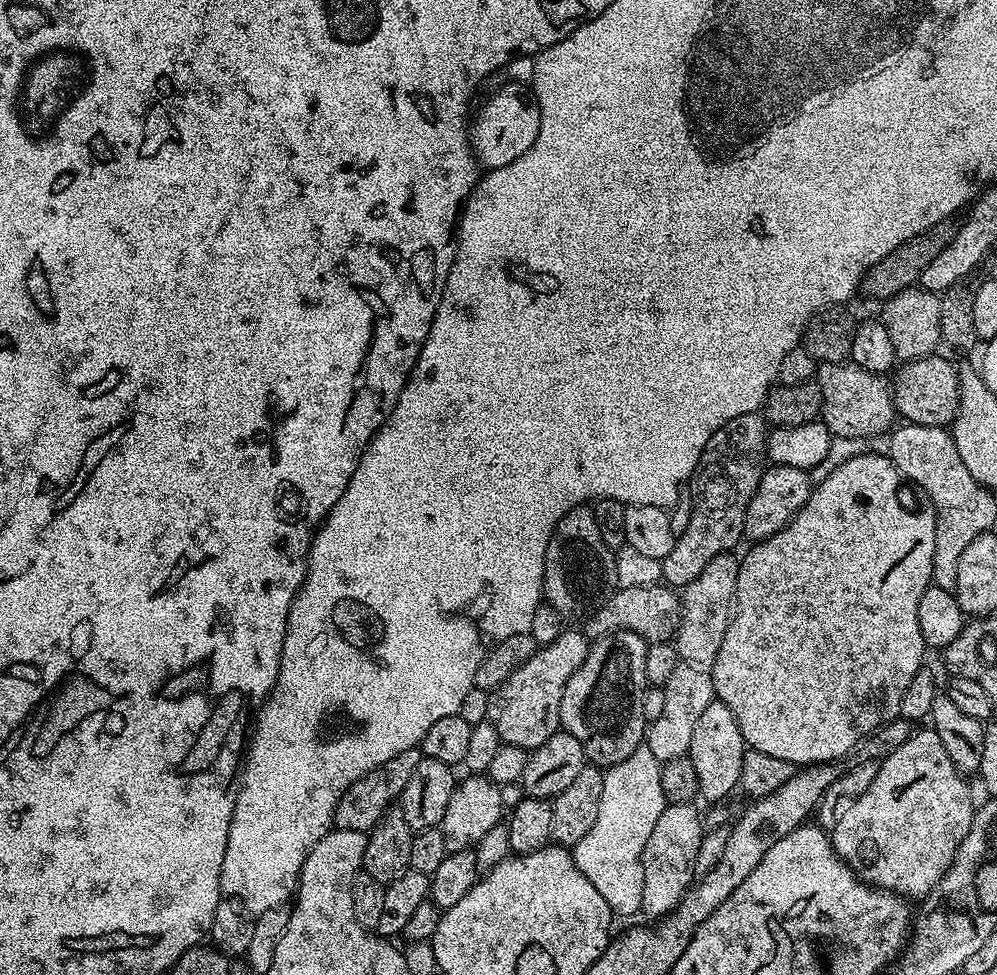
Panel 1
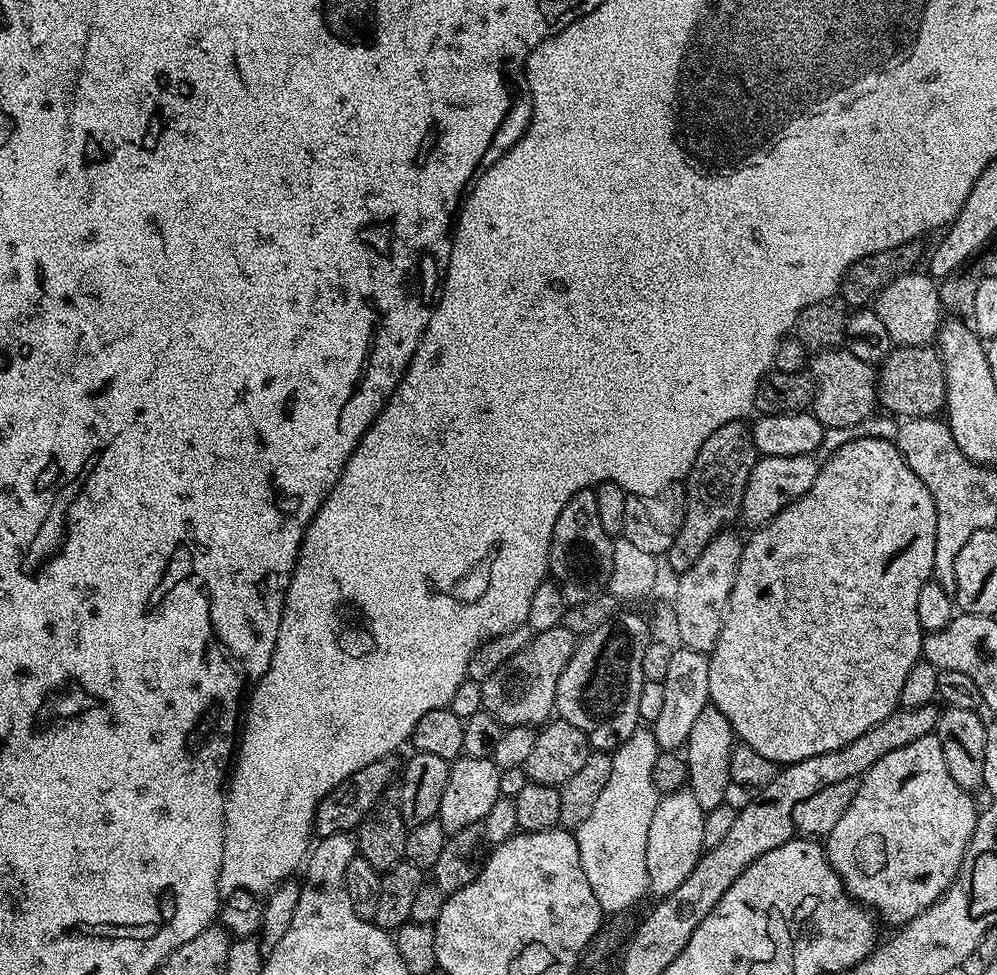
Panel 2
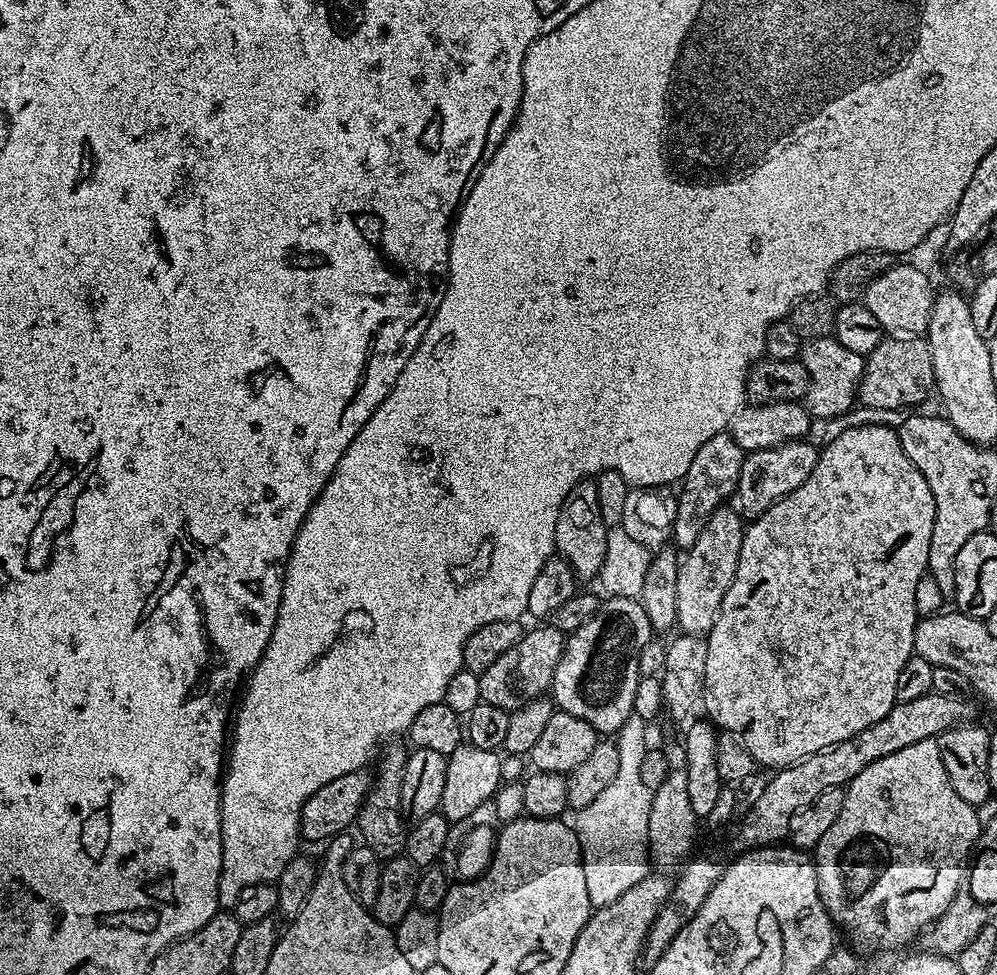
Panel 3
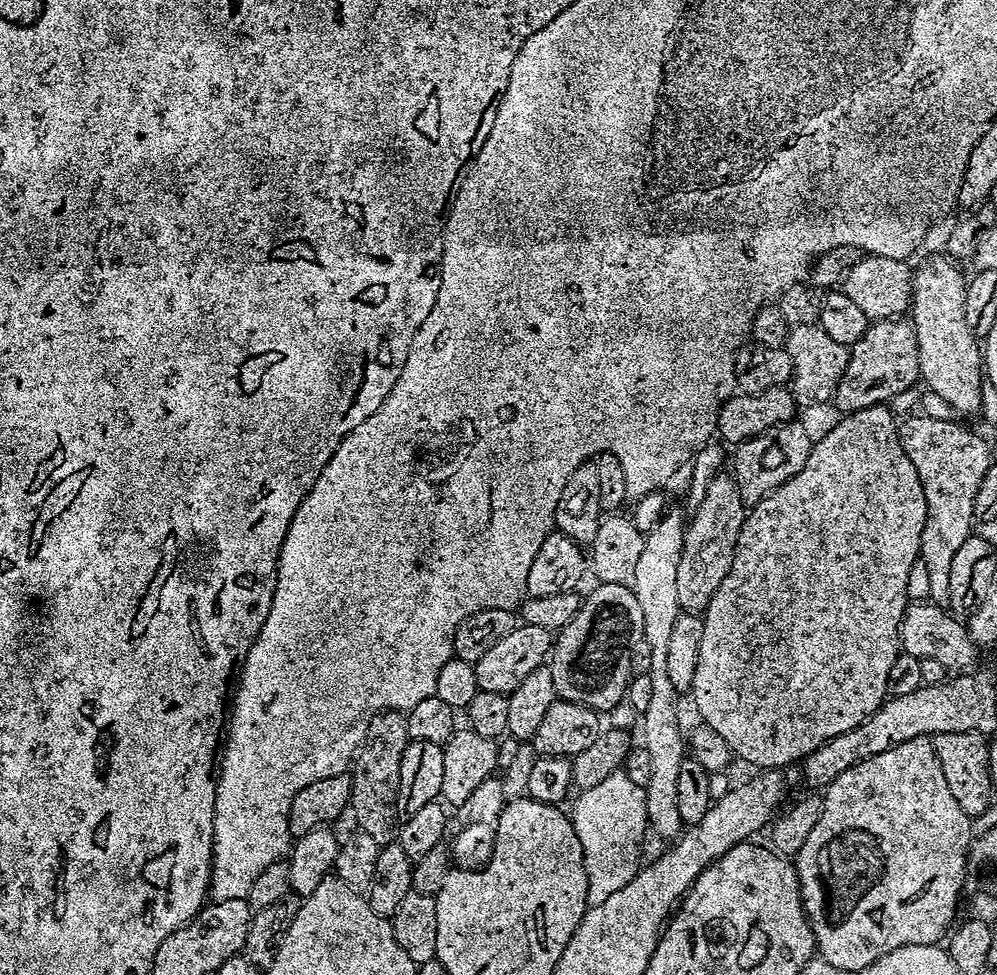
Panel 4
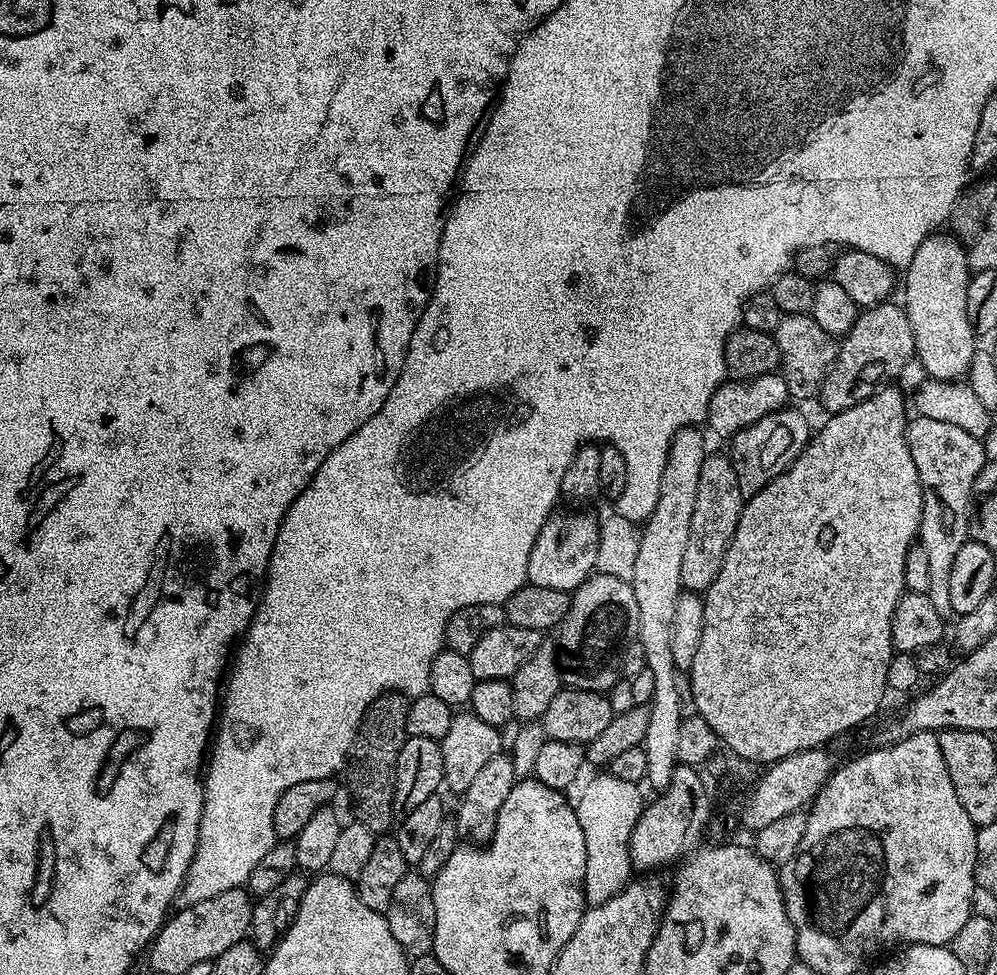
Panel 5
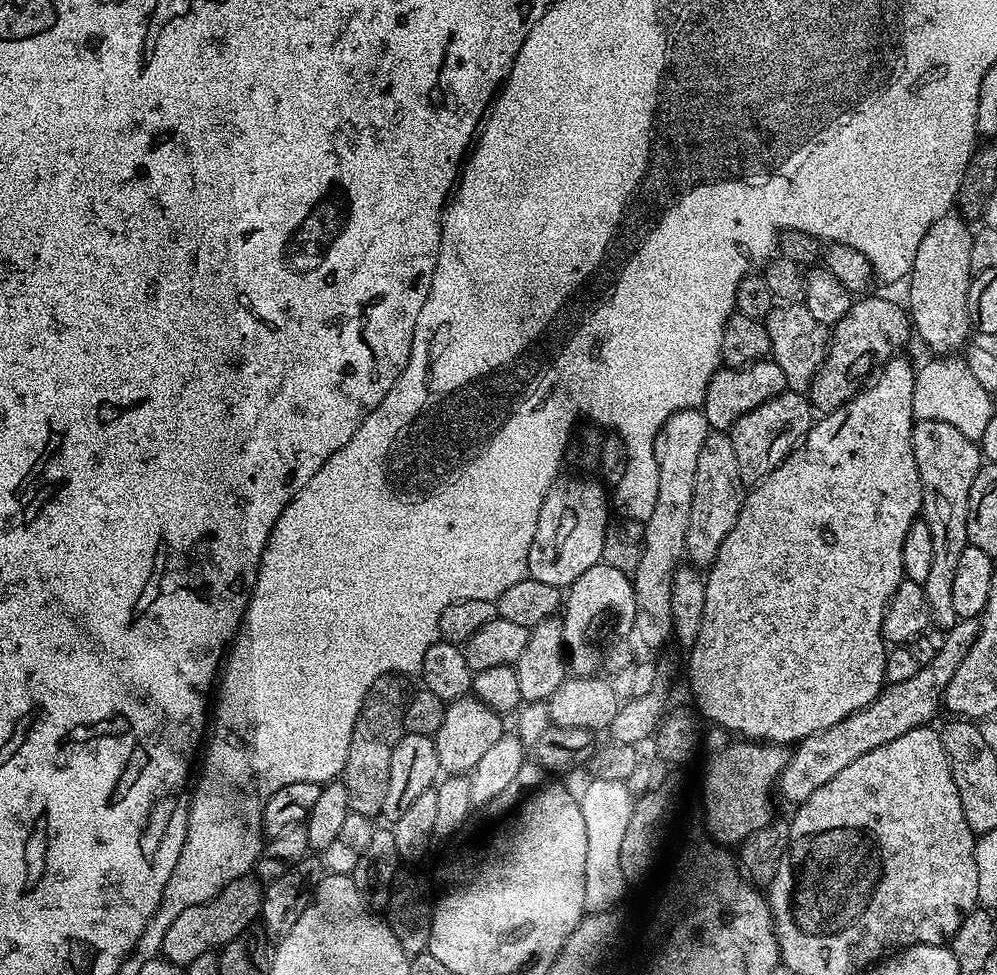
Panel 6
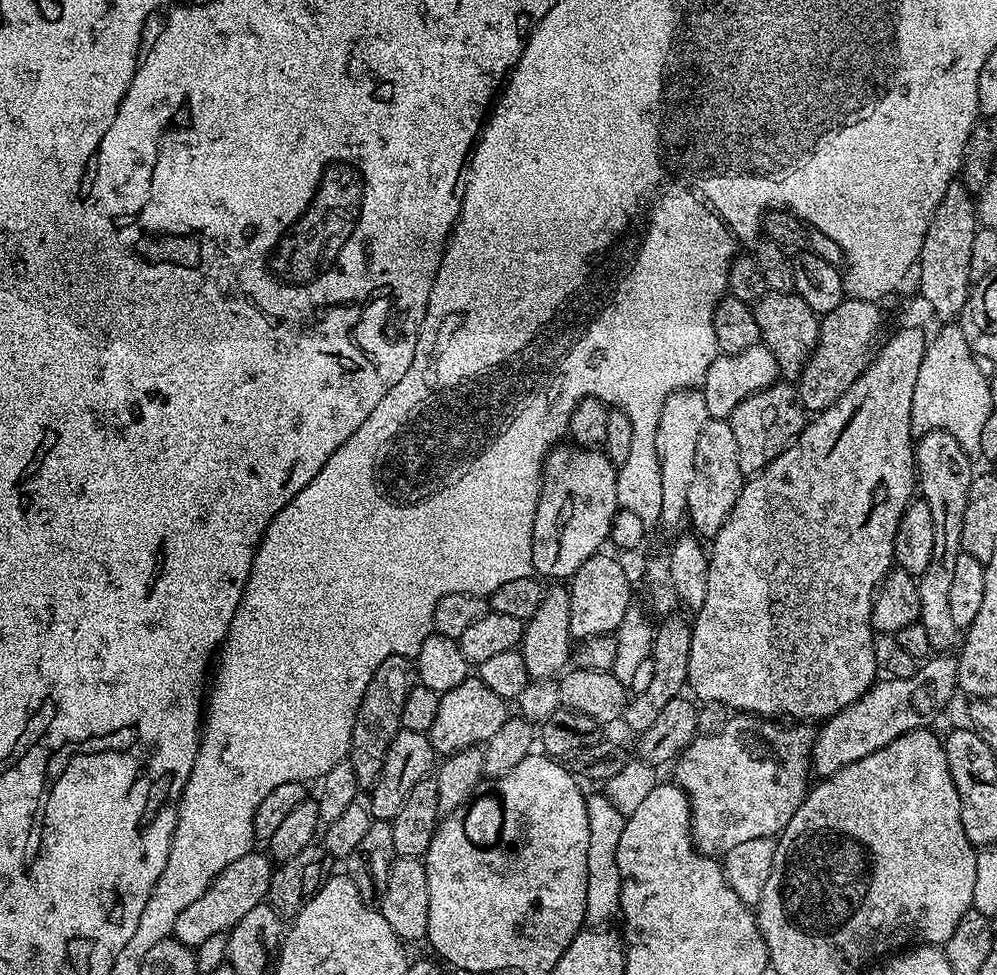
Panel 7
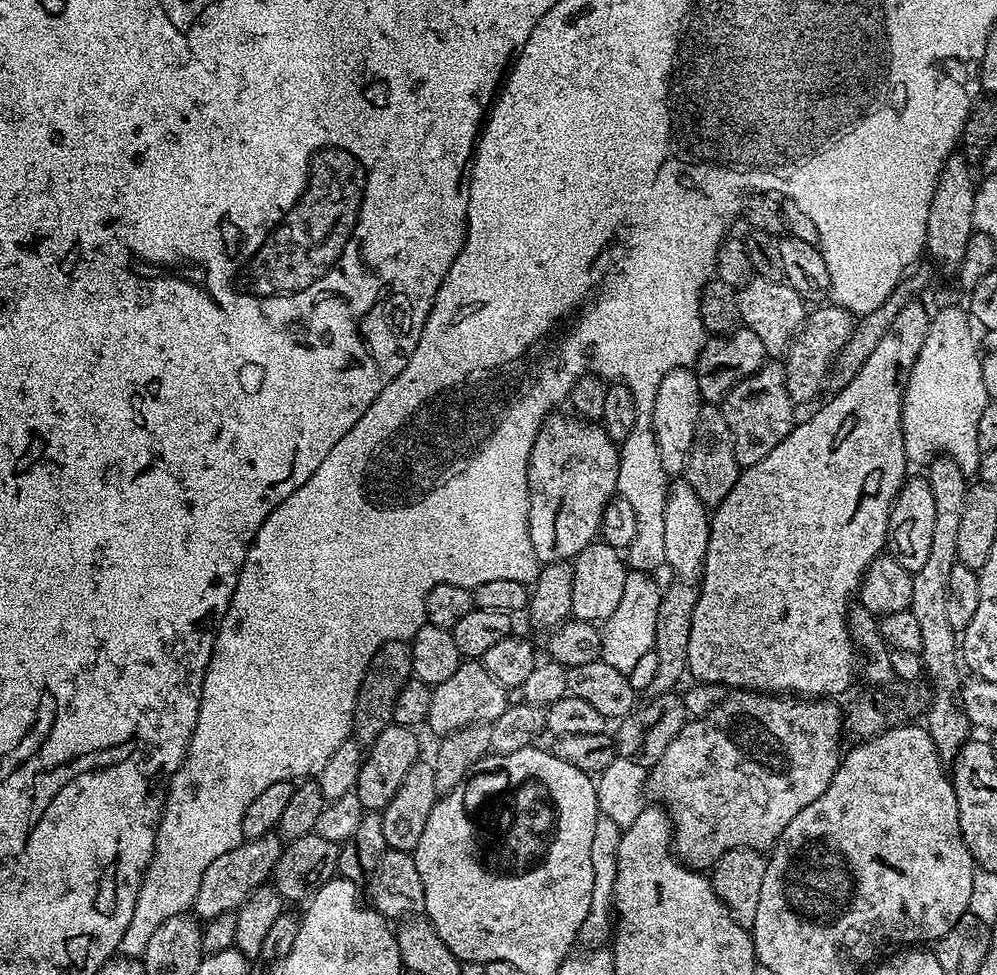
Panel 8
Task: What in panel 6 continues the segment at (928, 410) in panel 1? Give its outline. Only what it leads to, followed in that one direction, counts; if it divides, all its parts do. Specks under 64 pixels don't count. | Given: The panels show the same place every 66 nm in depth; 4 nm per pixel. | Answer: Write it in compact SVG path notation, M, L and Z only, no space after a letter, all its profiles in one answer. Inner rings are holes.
M872 295L853 299L850 310L846 310L846 318L831 325L828 354L806 393L817 413L838 410L838 406L855 396L865 383L864 376L871 377L877 369L887 364L903 349L900 347L907 342L908 332L910 336L910 316L905 305L895 304L884 296Z

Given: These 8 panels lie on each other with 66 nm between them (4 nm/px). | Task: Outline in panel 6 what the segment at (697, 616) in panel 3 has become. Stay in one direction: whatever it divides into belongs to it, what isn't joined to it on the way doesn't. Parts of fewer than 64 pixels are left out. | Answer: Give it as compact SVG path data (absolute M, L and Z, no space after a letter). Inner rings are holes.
M713 431L698 454L698 474L694 486L694 502L690 502L690 526L686 530L686 560L697 570L712 567L714 558L726 542L726 534L734 530L738 514L744 505L746 485L738 474L738 458L734 458L734 446L731 435Z

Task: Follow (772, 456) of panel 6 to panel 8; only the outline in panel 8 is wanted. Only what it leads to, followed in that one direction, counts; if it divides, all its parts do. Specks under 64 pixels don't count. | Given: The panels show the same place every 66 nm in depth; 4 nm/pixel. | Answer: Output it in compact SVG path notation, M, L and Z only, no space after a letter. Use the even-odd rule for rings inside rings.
M766 362L753 376L739 380L725 394L722 411L726 426L730 426L736 461L740 463L741 469L754 466L754 462L762 462L762 458L766 458L766 454L770 454L770 450L774 450L774 446L782 442L782 438L792 433L794 421L797 419L797 409L784 381L784 364Z

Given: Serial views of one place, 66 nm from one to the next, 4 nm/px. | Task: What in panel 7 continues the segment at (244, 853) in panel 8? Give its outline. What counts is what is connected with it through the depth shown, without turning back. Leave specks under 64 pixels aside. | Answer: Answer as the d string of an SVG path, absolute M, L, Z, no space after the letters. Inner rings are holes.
M263 851L260 852L247 852L242 858L238 858L238 862L230 862L226 870L222 870L214 877L206 894L202 894L202 898L196 899L195 902L190 902L190 906L186 906L186 910L178 914L172 927L174 939L195 950L206 938L231 932L232 927L249 910L254 910L254 906L267 901L274 864Z

